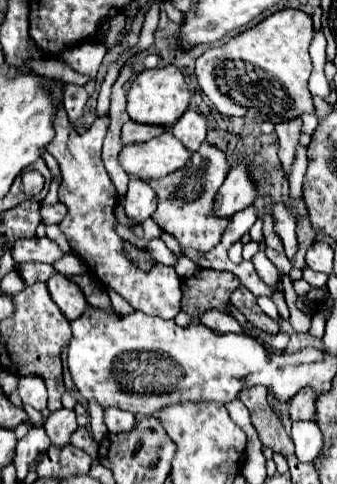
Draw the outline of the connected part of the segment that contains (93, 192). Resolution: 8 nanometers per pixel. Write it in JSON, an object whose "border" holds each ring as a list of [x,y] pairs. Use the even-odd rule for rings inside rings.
{"border":[[[59,104],[57,108],[57,116],[53,120],[55,138],[47,144],[45,150],[57,160],[63,176],[63,184],[59,188],[59,202],[67,206],[67,216],[63,218],[59,228],[67,236],[71,250],[79,254],[81,260],[85,260],[85,264],[101,280],[101,284],[111,286],[135,310],[151,316],[155,314],[161,318],[175,318],[181,310],[181,280],[175,268],[157,264],[151,272],[139,272],[139,268],[135,268],[135,264],[131,264],[131,260],[123,256],[123,238],[119,238],[113,228],[113,204],[117,204],[117,190],[101,160],[101,144],[107,126],[109,116],[97,118],[85,134],[77,134],[67,118],[63,104]]]}

